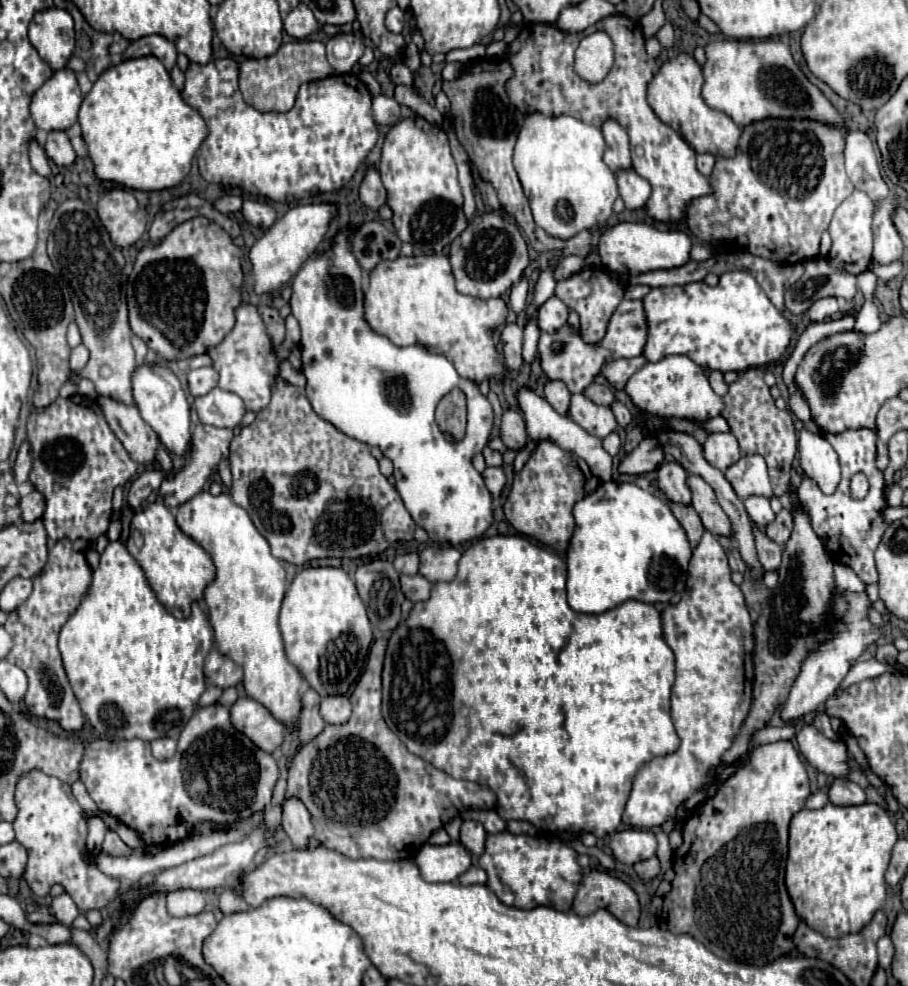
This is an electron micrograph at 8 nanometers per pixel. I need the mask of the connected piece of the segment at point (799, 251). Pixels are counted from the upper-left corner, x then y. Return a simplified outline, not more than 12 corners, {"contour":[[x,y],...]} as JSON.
{"contour":[[744,126],[690,232],[782,264],[818,256],[854,192],[842,134]]}

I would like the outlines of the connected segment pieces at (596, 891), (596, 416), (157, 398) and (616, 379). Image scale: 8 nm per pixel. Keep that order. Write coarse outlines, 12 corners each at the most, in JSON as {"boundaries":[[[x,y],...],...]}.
{"boundaries":[[[592,870],[582,878],[574,912],[608,910],[636,926],[636,892],[620,878]],[[574,394],[570,418],[588,434],[604,438],[616,430],[616,418],[608,406]],[[138,366],[134,400],[176,456],[190,454],[190,406],[164,366]],[[644,356],[604,362],[600,374],[624,390],[646,364]]]}

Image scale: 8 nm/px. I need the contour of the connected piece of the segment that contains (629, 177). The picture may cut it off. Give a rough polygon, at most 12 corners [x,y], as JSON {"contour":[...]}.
{"contour":[[634,170],[618,172],[628,210],[644,208],[650,184]]}

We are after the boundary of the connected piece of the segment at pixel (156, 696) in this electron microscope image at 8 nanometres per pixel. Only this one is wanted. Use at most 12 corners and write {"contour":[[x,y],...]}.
{"contour":[[122,542],[60,632],[112,740],[178,738],[214,634],[166,612]]}

